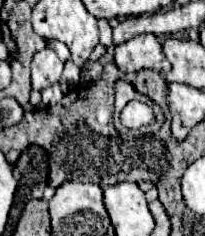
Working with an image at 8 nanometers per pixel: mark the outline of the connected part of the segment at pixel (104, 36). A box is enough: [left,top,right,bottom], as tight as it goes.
[98,19,112,46]

